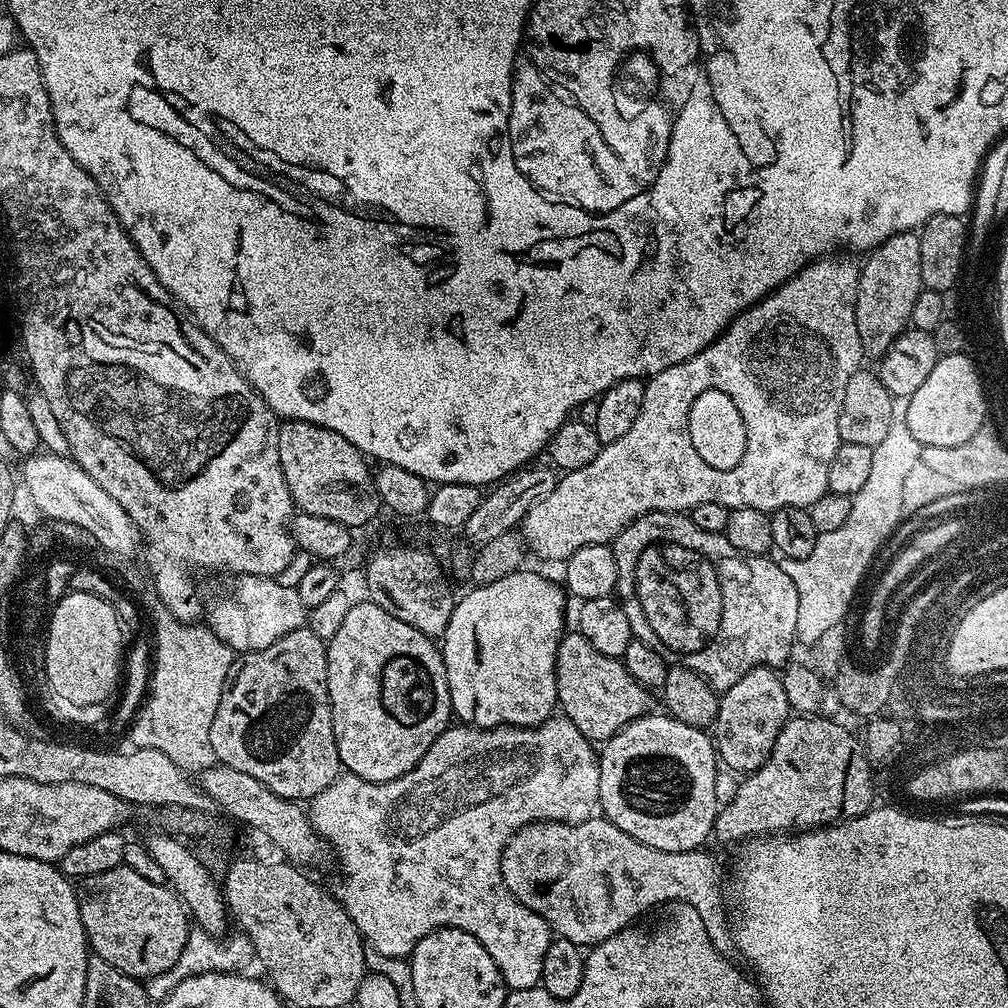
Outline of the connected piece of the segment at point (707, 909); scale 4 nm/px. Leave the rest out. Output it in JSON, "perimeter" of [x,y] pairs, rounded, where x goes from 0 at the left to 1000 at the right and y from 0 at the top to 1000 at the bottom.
{"perimeter":[[[598,812],[572,817],[535,813],[518,819],[502,835],[498,871],[506,887],[537,909],[557,933],[590,938],[624,920],[630,909],[654,897],[674,895],[692,903],[704,935],[721,945],[728,936],[720,900],[720,869],[714,866],[713,855],[698,844],[649,843],[649,839],[625,831],[621,823],[613,823],[609,815]]]}

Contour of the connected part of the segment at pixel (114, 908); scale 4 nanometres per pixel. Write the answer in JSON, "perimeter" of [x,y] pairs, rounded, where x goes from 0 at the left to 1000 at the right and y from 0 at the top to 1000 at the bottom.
{"perimeter":[[[120,859],[78,874],[77,888],[81,919],[90,943],[109,954],[109,958],[143,974],[177,954],[188,924],[188,909],[166,876],[154,877]]]}

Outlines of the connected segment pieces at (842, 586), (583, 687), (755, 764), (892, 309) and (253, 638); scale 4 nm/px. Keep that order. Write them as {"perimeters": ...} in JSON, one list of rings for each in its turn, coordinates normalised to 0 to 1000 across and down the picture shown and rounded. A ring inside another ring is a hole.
{"perimeters":[[[[886,393],[885,402],[887,411],[883,419],[883,428],[879,435],[871,438],[871,442],[865,445],[867,459],[863,461],[863,470],[859,474],[855,486],[845,492],[843,510],[831,526],[823,526],[811,531],[808,538],[808,546],[800,550],[795,556],[773,557],[776,565],[784,569],[788,581],[792,581],[792,617],[789,621],[791,636],[800,640],[807,640],[813,634],[823,621],[838,618],[841,602],[865,560],[865,555],[870,555],[874,544],[880,539],[885,529],[894,519],[895,515],[895,490],[897,490],[897,478],[911,470],[911,474],[923,476],[933,474],[931,466],[919,461],[917,458],[918,442],[903,431],[903,425],[899,419],[901,410],[901,394]]],[[[567,625],[560,630],[554,641],[552,654],[552,696],[559,713],[569,716],[569,720],[577,724],[582,734],[598,736],[605,733],[609,727],[615,726],[625,716],[629,716],[646,703],[643,701],[647,698],[647,690],[648,688],[637,682],[612,652],[593,649],[593,645],[589,645],[589,641],[581,637],[581,633],[574,625]]],[[[749,663],[728,681],[724,681],[714,690],[714,699],[708,719],[708,737],[710,748],[715,759],[726,766],[741,768],[752,764],[764,752],[768,736],[776,720],[784,713],[784,703],[780,696],[780,685],[776,685],[773,670],[764,663]]],[[[908,229],[887,232],[883,236],[879,236],[870,246],[864,247],[861,256],[861,259],[856,259],[853,267],[853,283],[849,293],[849,318],[851,319],[851,335],[855,335],[855,343],[858,350],[862,354],[872,355],[904,322],[907,300],[917,286],[917,281],[915,280],[915,256],[913,255],[913,235]]],[[[240,571],[233,576],[230,587],[226,587],[214,600],[210,603],[206,615],[204,611],[205,622],[209,623],[211,629],[222,639],[230,642],[231,648],[241,649],[251,647],[252,645],[260,645],[264,641],[268,641],[272,637],[276,637],[276,633],[280,633],[284,629],[288,629],[292,625],[303,622],[306,614],[307,604],[300,597],[300,593],[294,587],[293,582],[289,578],[277,579],[277,574],[269,571]]]]}

